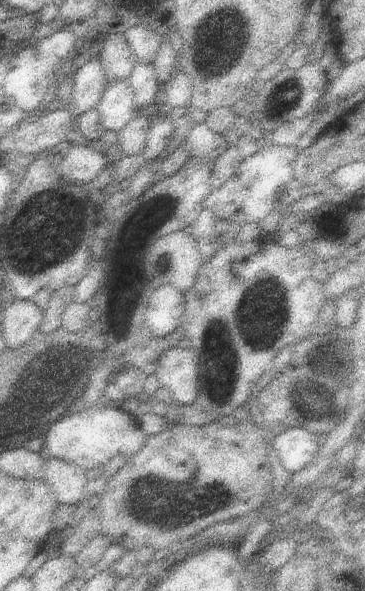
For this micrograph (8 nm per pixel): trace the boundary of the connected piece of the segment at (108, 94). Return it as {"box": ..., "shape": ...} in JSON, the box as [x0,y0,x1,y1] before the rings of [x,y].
{"box":[97,80,139,132],"shape":[[[126,80],[106,83],[97,108],[101,124],[107,131],[119,132],[139,112]]]}

